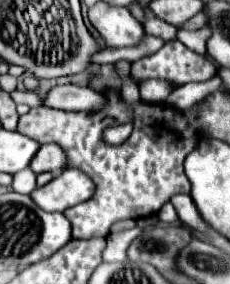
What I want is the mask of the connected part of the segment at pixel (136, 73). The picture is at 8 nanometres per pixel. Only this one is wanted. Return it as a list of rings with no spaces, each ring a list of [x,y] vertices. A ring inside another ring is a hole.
[[[180,41],[166,43],[154,55],[142,57],[132,63],[132,79],[142,83],[146,79],[162,79],[172,87],[180,87],[192,81],[208,81],[214,77],[214,63],[190,51]]]

